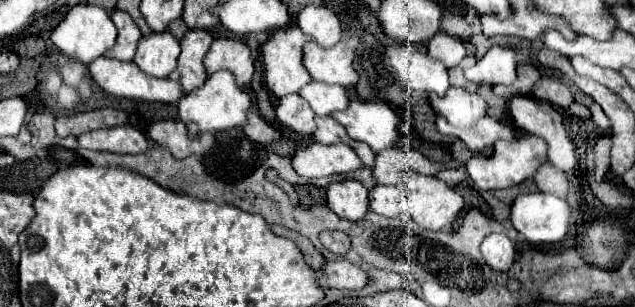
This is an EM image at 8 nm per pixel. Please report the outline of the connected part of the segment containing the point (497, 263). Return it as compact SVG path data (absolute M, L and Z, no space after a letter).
M493 233L481 243L481 255L491 269L507 271L515 259L515 243L503 233Z

